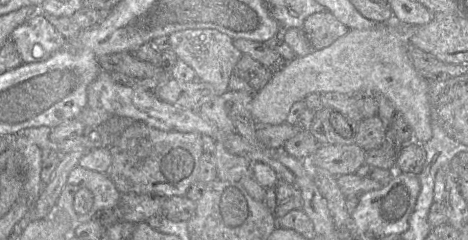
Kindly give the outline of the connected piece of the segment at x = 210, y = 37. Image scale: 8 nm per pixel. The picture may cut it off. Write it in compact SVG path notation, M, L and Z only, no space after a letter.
M187 29L177 31L169 35L171 49L176 53L177 57L184 61L187 65L194 69L198 80L213 85L217 91L218 97L229 90L229 80L235 67L243 55L242 52L234 45L234 40L216 29Z

